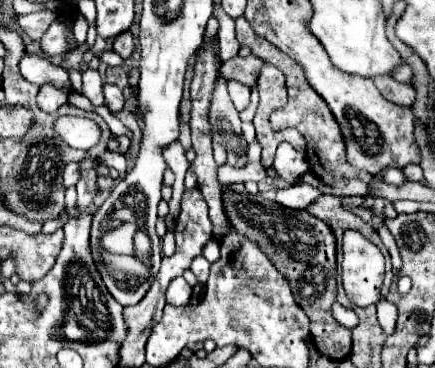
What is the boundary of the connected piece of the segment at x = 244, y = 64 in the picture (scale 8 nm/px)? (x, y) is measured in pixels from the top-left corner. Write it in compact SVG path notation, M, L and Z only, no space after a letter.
M253 54L245 56L245 58L235 56L235 58L227 60L227 62L223 62L221 72L223 72L223 76L225 76L227 80L237 80L237 82L241 82L241 84L253 88L255 80L257 80L257 76L259 76L261 66L263 66L263 60L257 58L257 56L253 56Z

